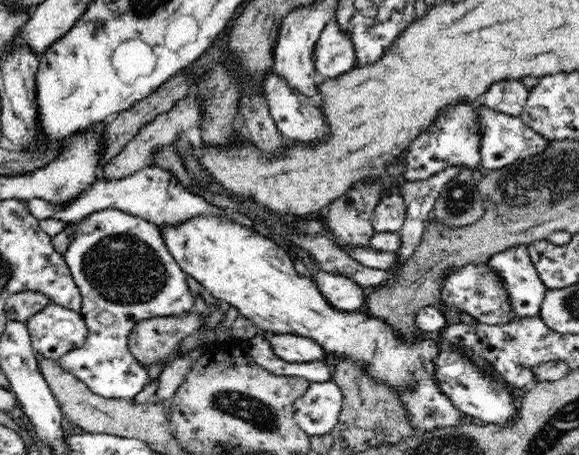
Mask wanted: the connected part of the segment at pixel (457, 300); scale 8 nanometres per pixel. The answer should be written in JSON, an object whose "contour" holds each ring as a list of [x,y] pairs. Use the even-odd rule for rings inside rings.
{"contour":[[[469,263],[443,279],[440,297],[448,307],[474,317],[484,325],[507,325],[516,319],[508,301],[508,291],[504,288],[500,277],[488,266],[488,263]]]}

